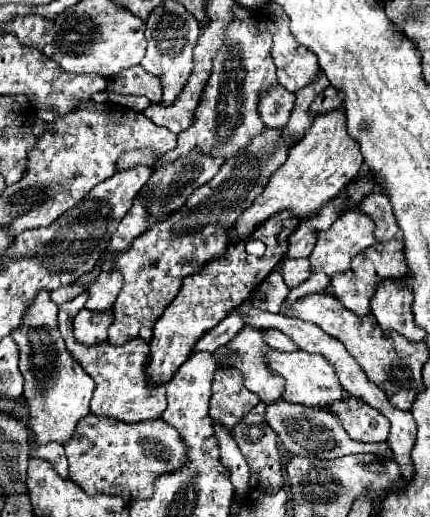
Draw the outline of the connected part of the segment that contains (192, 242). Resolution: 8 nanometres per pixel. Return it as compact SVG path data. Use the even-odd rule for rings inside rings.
M264 127L262 135L256 135L252 143L248 143L248 151L240 155L240 159L228 159L214 175L214 179L202 187L198 187L188 197L188 215L186 207L170 215L166 221L156 223L150 231L144 231L124 253L116 253L112 263L122 273L124 285L116 299L114 323L108 331L110 345L122 345L134 337L142 327L154 327L156 319L164 313L164 309L174 301L182 287L182 279L200 271L210 259L220 257L228 239L224 239L224 231L234 227L236 219L254 203L254 199L264 191L272 173L284 165L290 139L284 135L284 129L276 131L272 127ZM184 219L204 219L204 225L192 229ZM184 227L184 229L182 229Z

